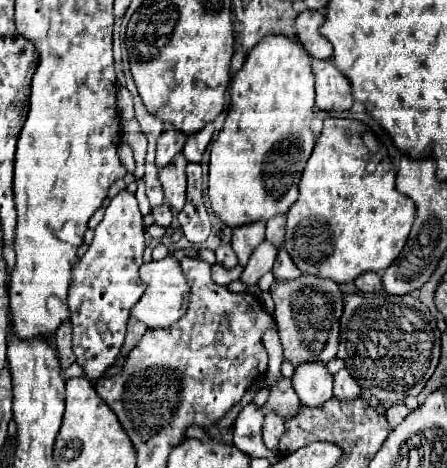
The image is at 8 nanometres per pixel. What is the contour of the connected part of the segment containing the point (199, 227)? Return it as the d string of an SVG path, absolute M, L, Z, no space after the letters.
M187 164L187 202L179 212L179 224L189 242L201 244L211 232L211 214L203 204L201 164Z

